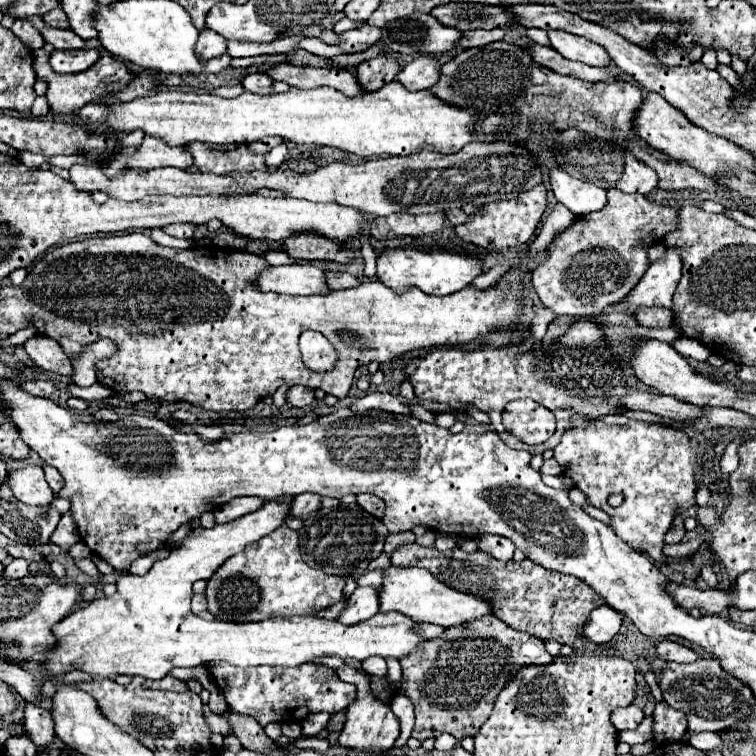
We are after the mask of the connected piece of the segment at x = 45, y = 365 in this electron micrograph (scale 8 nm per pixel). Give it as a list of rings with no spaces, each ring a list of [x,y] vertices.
[[[34,336],[24,342],[24,348],[38,368],[58,372],[64,376],[72,376],[72,364],[68,356],[64,356],[64,350],[60,348],[56,340],[48,336]]]

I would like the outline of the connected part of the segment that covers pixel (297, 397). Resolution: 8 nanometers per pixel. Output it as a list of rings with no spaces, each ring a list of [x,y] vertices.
[[[292,386],[292,388],[288,388],[288,392],[286,392],[286,402],[288,402],[290,406],[302,408],[302,406],[312,404],[314,400],[316,400],[316,398],[314,398],[314,390],[312,390],[312,388]]]

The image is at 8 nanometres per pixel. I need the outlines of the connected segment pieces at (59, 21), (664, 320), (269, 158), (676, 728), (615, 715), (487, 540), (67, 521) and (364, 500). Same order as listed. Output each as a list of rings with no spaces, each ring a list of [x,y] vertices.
[[[54,8],[52,12],[44,14],[42,20],[52,28],[62,28],[62,30],[68,28],[68,20],[64,20],[64,12],[60,12],[60,8]]]
[[[640,308],[640,312],[636,312],[636,320],[640,326],[646,328],[666,328],[672,326],[672,310]]]
[[[281,143],[266,154],[265,163],[268,166],[281,166],[282,164],[284,164],[286,153],[287,146],[286,144]]]
[[[666,702],[656,704],[654,709],[654,742],[678,742],[686,732],[684,714],[676,708],[670,708]]]
[[[630,704],[626,708],[616,708],[610,716],[616,730],[634,730],[642,722],[642,718],[644,712],[636,704]]]
[[[476,536],[474,542],[478,544],[478,548],[482,552],[490,554],[496,560],[502,560],[502,562],[512,560],[514,544],[508,538],[502,538],[502,536]]]
[[[66,512],[60,520],[60,524],[56,526],[56,530],[50,536],[50,542],[56,544],[63,550],[67,550],[68,546],[72,546],[80,541],[80,536],[72,518],[72,512]]]
[[[358,494],[358,506],[362,506],[366,512],[370,512],[372,516],[376,518],[382,518],[384,516],[384,502],[378,498],[378,496],[372,496],[372,494]]]

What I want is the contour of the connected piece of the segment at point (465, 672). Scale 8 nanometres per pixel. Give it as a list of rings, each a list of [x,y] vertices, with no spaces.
[[[482,616],[478,620],[472,620],[468,624],[458,624],[452,628],[446,628],[446,632],[438,638],[426,640],[422,644],[422,652],[412,652],[410,656],[400,658],[402,666],[402,686],[398,690],[392,690],[396,694],[404,694],[410,698],[414,704],[416,712],[416,726],[412,732],[412,738],[416,740],[426,740],[426,738],[438,738],[440,734],[448,732],[452,734],[458,742],[466,736],[476,736],[480,726],[488,720],[496,696],[500,690],[510,682],[510,676],[518,668],[532,666],[532,664],[550,664],[554,658],[546,652],[544,642],[536,640],[534,636],[528,636],[524,632],[516,632],[496,616]]]

